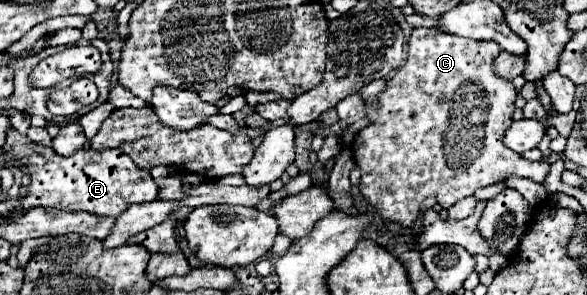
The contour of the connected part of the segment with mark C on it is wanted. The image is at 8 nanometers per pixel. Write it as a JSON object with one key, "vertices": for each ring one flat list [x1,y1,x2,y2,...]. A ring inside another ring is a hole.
{"vertices":[[414,28,412,30,412,36,408,40,408,58,406,58,406,64,392,76,386,80,386,88,384,92,380,92,376,96,376,104,366,104,364,110,366,110,366,118,368,118,368,126,364,126,356,136,354,136,354,142,352,142,352,154,354,154,354,162,358,164,358,168,362,170,362,178,360,178,360,192,366,196,366,200,378,208,378,214,382,216,382,220,392,220,392,222,398,222,400,226,408,228,416,222,418,214,420,214,420,204,428,198,428,196,434,196,438,206,440,208,450,208,452,204,456,204,458,200,462,198,468,198,472,196,478,188,484,188,484,186,490,186,490,184,496,184,508,176,522,176,522,178,530,178,534,182,544,182,546,174,550,172,550,166,544,162,544,160,526,160,522,158,518,152,510,150,504,142,502,142,502,134,508,130,508,126,512,126,512,112,514,112,514,100,516,100,516,90,512,86,512,82,508,80,502,80,498,78,494,72,492,72,492,60,498,56,500,52,500,46,496,42,478,42,478,40,470,40,470,38,462,38,462,36,456,36,456,34,442,34,442,30,436,30,436,28]]}

